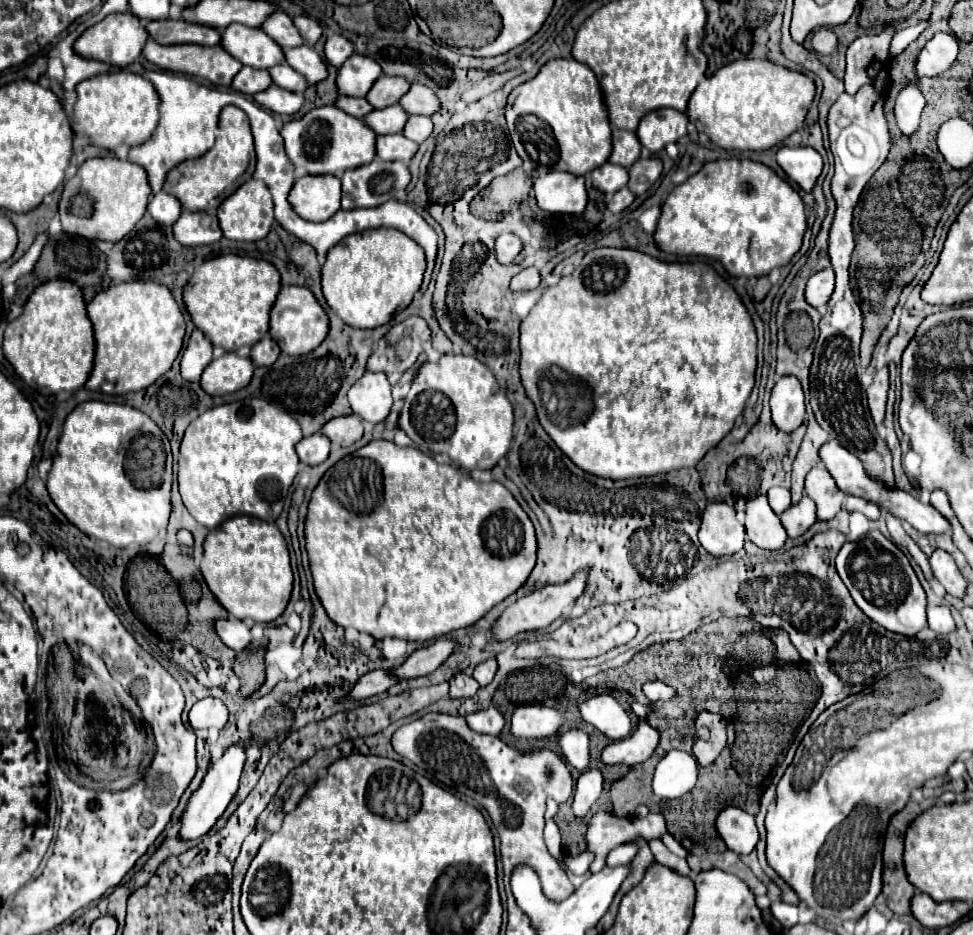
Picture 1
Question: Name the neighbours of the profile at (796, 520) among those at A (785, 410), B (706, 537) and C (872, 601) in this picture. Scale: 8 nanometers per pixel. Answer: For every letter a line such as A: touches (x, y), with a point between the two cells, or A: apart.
A: apart
B: apart
C: apart

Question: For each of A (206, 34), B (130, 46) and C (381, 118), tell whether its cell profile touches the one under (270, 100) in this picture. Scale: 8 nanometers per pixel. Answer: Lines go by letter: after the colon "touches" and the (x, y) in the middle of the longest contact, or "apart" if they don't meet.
A: apart
B: apart
C: apart

